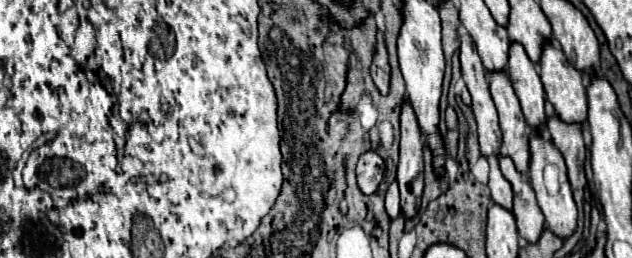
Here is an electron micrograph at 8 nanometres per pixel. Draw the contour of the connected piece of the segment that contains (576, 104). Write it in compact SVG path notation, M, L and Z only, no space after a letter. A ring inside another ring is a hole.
M554 43L544 45L540 59L540 77L546 97L558 117L570 125L584 123L588 117L588 101L582 73L568 63L562 49L558 51Z

